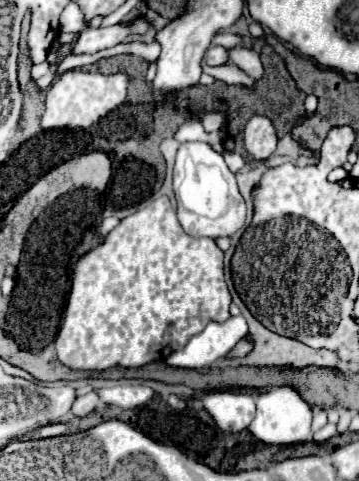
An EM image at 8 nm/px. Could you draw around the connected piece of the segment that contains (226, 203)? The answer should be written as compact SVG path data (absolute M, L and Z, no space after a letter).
M183 142L179 146L173 168L173 190L179 224L195 238L231 236L245 222L245 202L239 194L233 172L227 168L223 154L205 142Z

